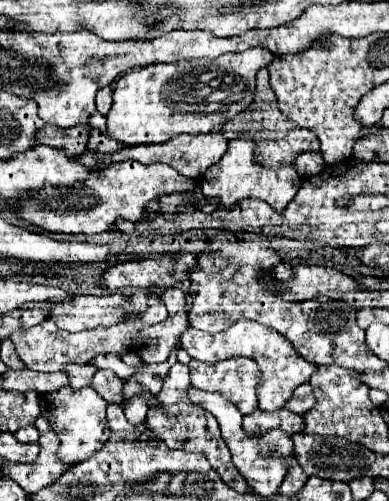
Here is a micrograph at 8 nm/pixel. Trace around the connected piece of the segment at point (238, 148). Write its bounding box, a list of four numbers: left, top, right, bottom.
[201,135,303,213]

